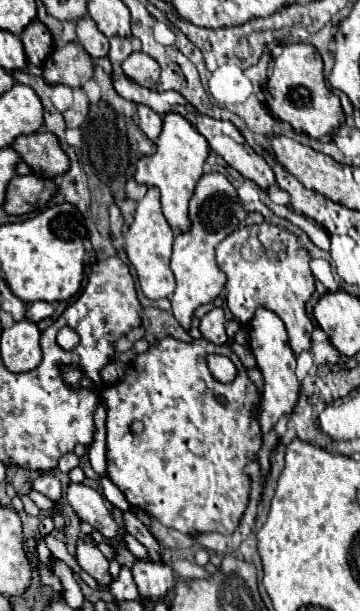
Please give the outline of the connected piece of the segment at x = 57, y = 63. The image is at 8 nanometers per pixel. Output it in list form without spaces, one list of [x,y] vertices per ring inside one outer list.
[[[66,43],[56,47],[44,63],[44,81],[50,85],[62,83],[72,89],[82,87],[94,73],[94,61],[80,43]]]

